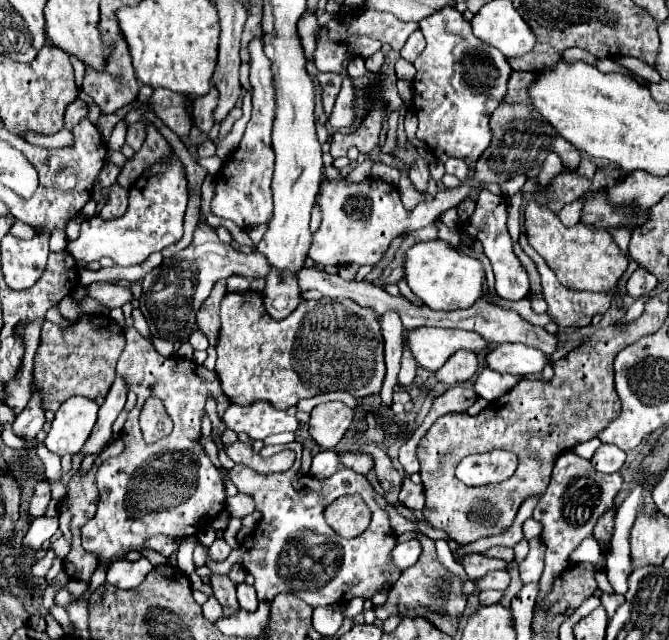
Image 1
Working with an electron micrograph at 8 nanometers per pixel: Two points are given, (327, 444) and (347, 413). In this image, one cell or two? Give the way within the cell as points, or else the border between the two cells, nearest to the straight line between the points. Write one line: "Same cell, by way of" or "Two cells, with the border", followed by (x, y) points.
Same cell, by way of (327, 433)

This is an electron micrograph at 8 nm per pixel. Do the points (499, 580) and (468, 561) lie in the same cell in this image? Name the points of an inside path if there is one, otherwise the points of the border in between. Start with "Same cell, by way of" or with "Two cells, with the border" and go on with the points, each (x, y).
Two cells, with the border (474, 583), (477, 580), (483, 578), (483, 576), (487, 572), (507, 569)

